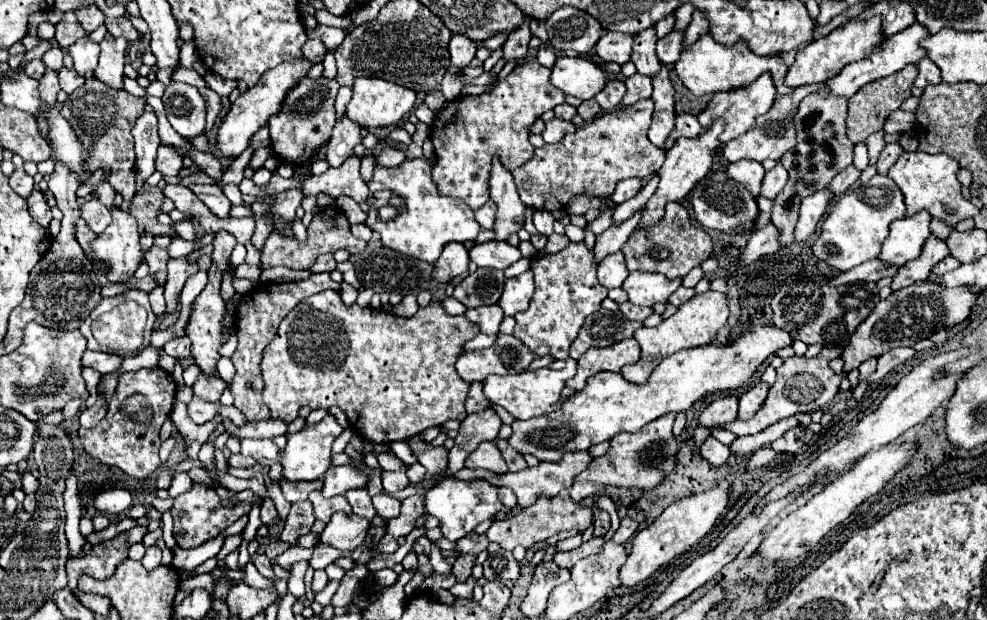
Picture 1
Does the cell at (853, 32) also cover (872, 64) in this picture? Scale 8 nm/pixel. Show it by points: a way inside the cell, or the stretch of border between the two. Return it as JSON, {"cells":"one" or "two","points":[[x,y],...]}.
{"cells":"two","points":[[834,77],[848,66],[849,63],[864,59],[873,51],[876,51],[877,47],[880,47],[880,44],[884,41],[884,38]]}

